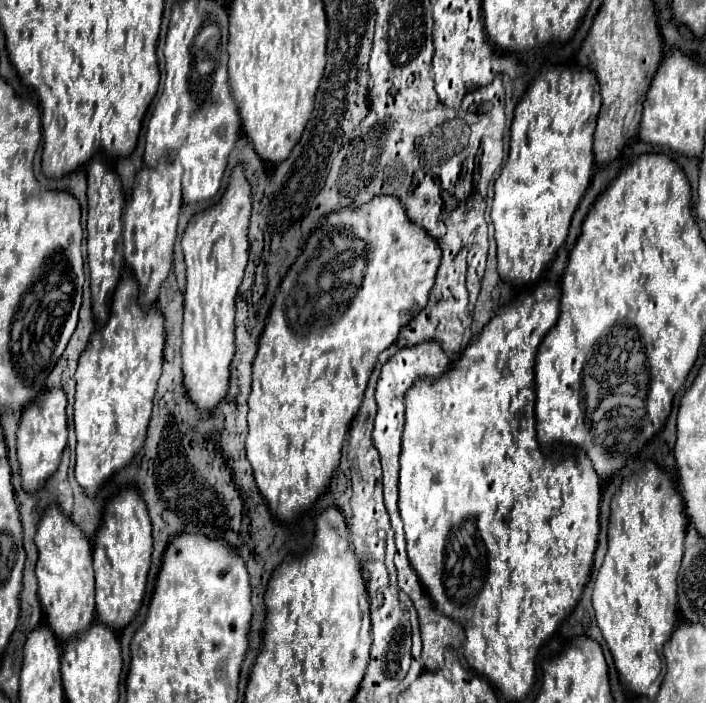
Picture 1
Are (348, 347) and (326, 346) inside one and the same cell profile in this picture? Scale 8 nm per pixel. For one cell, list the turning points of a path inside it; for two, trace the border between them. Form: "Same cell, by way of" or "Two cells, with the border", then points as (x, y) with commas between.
Same cell, by way of (336, 340)

